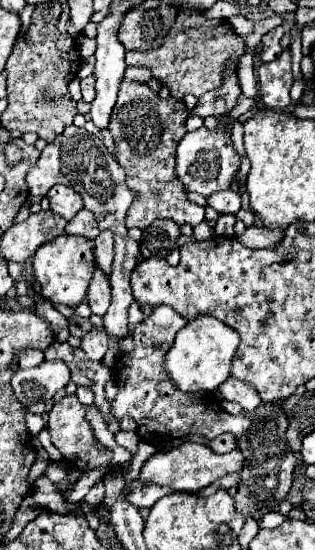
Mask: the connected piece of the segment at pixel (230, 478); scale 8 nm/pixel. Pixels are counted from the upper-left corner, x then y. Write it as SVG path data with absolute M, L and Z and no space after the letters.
M226 475L226 477L222 477L222 479L218 479L218 481L214 481L212 485L208 485L206 489L200 489L200 491L196 491L194 495L212 495L212 493L216 493L218 489L230 489L230 487L234 487L236 483L240 481L240 475Z

